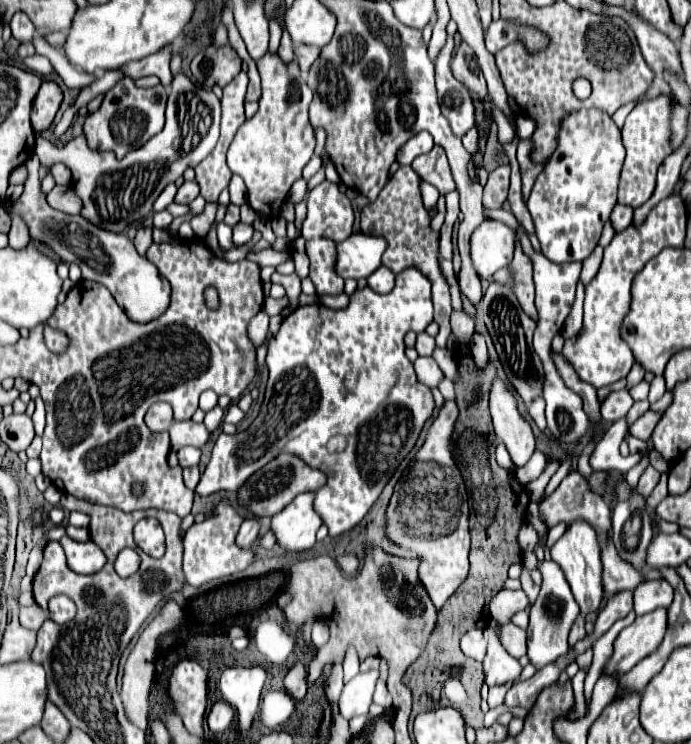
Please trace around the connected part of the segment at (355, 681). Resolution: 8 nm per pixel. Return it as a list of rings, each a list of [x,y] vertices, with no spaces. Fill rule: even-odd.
[[[370,670],[354,676],[350,682],[344,684],[344,690],[340,696],[340,712],[344,718],[350,720],[354,716],[368,714],[378,676],[380,676],[378,670]]]

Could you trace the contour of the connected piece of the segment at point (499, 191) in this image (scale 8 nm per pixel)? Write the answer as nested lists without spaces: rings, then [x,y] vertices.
[[[508,164],[490,172],[488,182],[484,186],[484,196],[482,196],[484,208],[502,208],[508,196],[508,184],[510,184],[510,166]]]

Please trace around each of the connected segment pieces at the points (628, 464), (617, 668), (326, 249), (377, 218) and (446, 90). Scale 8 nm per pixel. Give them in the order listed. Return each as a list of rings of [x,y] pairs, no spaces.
[[[620,418],[616,420],[604,434],[604,438],[598,442],[592,458],[590,458],[590,464],[594,470],[620,470],[620,472],[628,472],[632,466],[636,466],[643,457],[654,449],[653,444],[648,444],[647,453],[635,454],[635,460],[626,460],[620,456],[618,452],[618,446],[620,442],[624,440],[624,436],[628,434],[628,418]]]
[[[656,608],[644,616],[638,616],[628,628],[624,628],[616,642],[614,654],[606,664],[608,672],[626,674],[644,656],[652,654],[664,640],[668,628],[668,608]]]
[[[326,238],[306,240],[306,254],[310,258],[310,278],[320,294],[340,294],[344,280],[336,274],[336,242]]]
[[[400,166],[396,174],[388,180],[376,202],[364,206],[360,228],[362,232],[384,236],[388,240],[388,250],[384,252],[382,264],[392,268],[392,272],[402,272],[406,268],[418,268],[428,280],[432,282],[432,302],[434,302],[434,322],[438,322],[440,332],[436,336],[436,346],[446,346],[450,334],[450,314],[452,314],[452,300],[448,282],[440,270],[440,236],[430,226],[430,214],[424,210],[422,192],[420,192],[422,178],[414,172],[412,166]]]
[[[448,35],[436,62],[436,82],[440,108],[452,124],[452,132],[456,136],[464,136],[464,132],[468,132],[474,126],[474,104],[470,90],[452,76],[450,61],[454,46],[454,38]]]

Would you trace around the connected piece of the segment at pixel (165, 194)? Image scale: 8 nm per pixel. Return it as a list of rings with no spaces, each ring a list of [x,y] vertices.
[[[168,184],[168,186],[162,190],[162,194],[156,198],[156,202],[154,202],[154,210],[156,210],[156,212],[166,210],[166,206],[168,206],[168,204],[172,204],[172,200],[174,200],[176,190],[178,190],[178,186],[176,186],[176,184]]]

